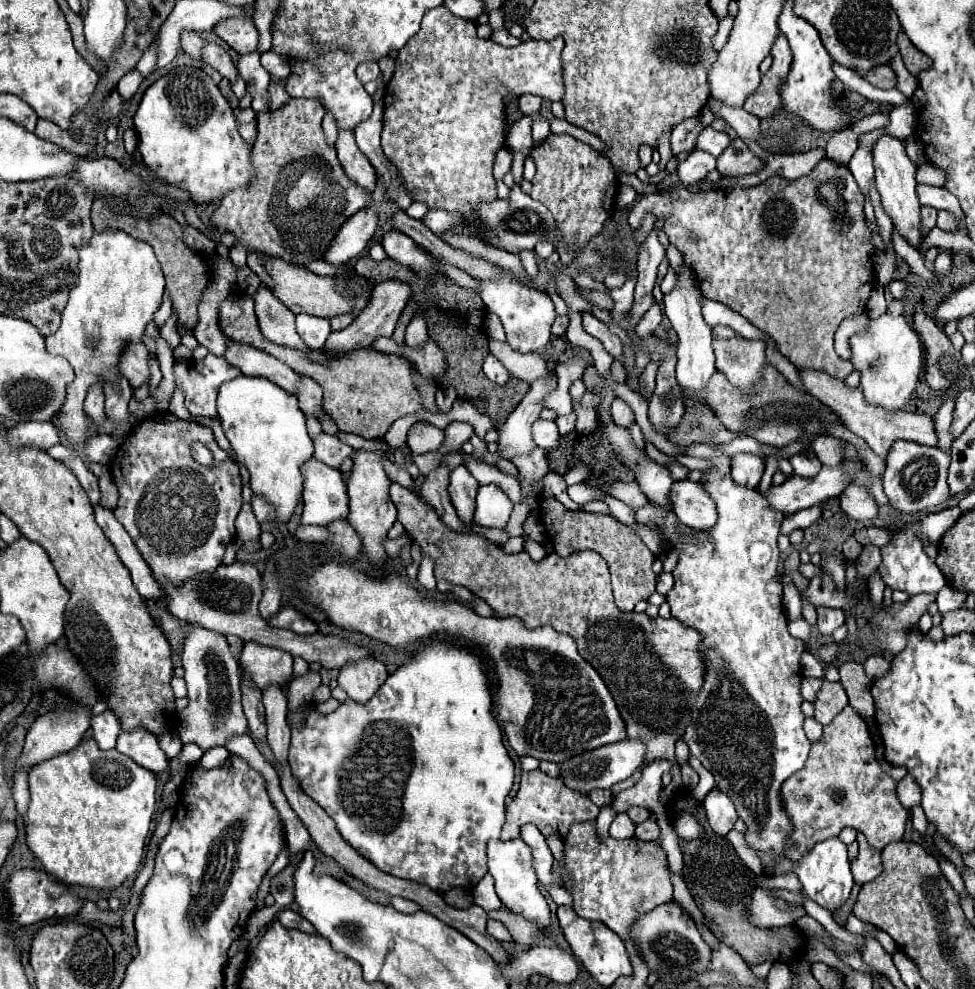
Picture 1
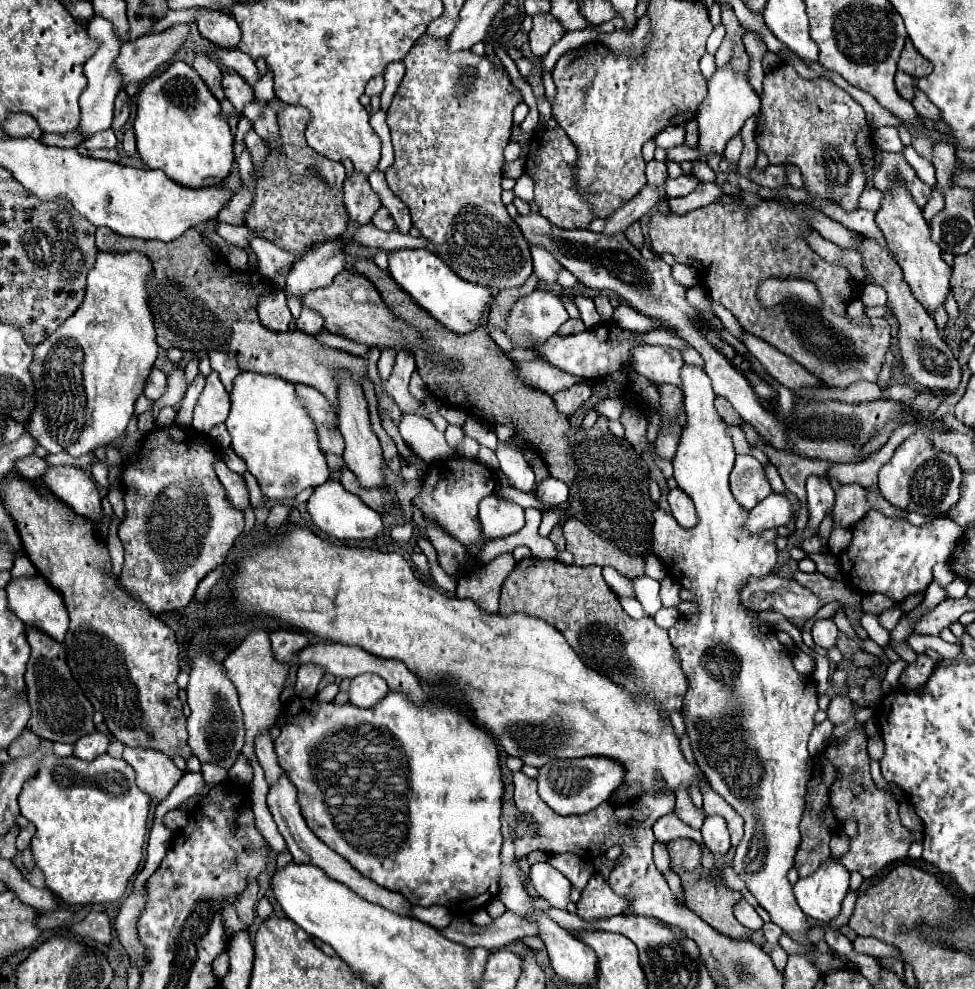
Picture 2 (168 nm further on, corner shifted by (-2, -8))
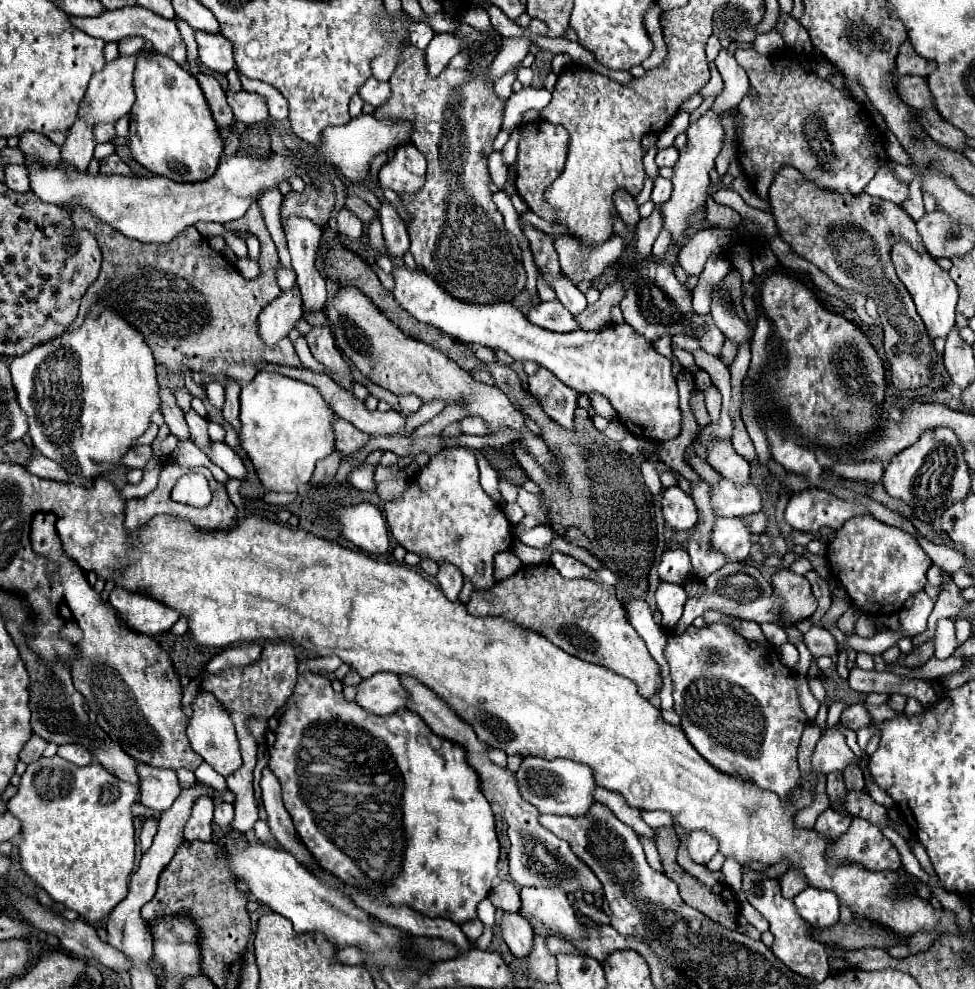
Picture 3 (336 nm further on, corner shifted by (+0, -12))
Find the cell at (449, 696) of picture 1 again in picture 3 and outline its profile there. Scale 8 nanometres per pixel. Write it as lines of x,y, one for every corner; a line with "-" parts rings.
300,674
298,676
298,684
296,684
294,694
268,720
266,744
268,744
268,754
270,754
268,766
278,776
278,780
282,784
284,806
292,816
292,822
294,822
294,826
298,830
298,836
302,838
302,842
308,846
308,850
320,862
322,868
326,868
328,872
336,874
346,884
354,884
358,888
364,888
374,898
386,898
386,900
378,900
382,904
394,904
394,906
396,904
406,904
406,906
410,906
412,910
416,910
420,914
426,914
430,918
438,918
438,916
448,918
448,920
452,920
456,924
462,924
466,920
476,918
476,906
488,896
488,892
492,888
492,882
498,876
496,864
498,864
498,856
500,856
500,846
498,846
498,836
496,836
496,830
494,830
494,814
492,814
490,802
482,794
478,772
474,772
474,800
470,800
470,798
466,800
464,796
456,798
454,788
452,788
452,784
456,784
464,792
464,768
452,768
456,772
446,774
446,766
454,764
458,760
456,750
454,748
448,750
448,746
458,746
458,752
462,754
466,750
460,744
432,734
425,722
410,710
398,710
398,712
394,712
390,716
374,716
374,714
362,710
356,702
346,702
342,694
336,694
332,690
328,678
316,676
316,674

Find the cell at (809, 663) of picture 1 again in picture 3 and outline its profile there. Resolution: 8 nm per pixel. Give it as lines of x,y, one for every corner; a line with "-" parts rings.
786,642
782,648
780,648
780,660
782,660
782,664
786,664
788,668
794,668
796,664
798,664
798,650
796,650
796,646
794,644
790,644
790,642

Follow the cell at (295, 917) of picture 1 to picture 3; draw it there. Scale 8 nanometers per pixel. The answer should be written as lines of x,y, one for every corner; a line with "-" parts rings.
338,948
336,950
338,960
344,964
362,964
364,962
364,954
358,948

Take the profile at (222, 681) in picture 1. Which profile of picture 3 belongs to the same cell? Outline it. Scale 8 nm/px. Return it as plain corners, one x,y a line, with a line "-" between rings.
202,688
198,690
198,694
190,706
192,706
192,716
190,716
186,734
188,734
192,750
196,754
200,754
202,760
208,762
218,774
222,774
224,778
230,776
232,772
236,772
242,766
242,758
240,758
240,750
238,750
238,736
236,736
230,712
216,700
214,694
210,694

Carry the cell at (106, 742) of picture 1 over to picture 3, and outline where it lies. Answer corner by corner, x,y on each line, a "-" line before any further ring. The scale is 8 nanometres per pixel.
80,744
58,746
58,756
62,756
64,760
68,760
68,762
72,762
76,766
88,766
92,762
92,754

